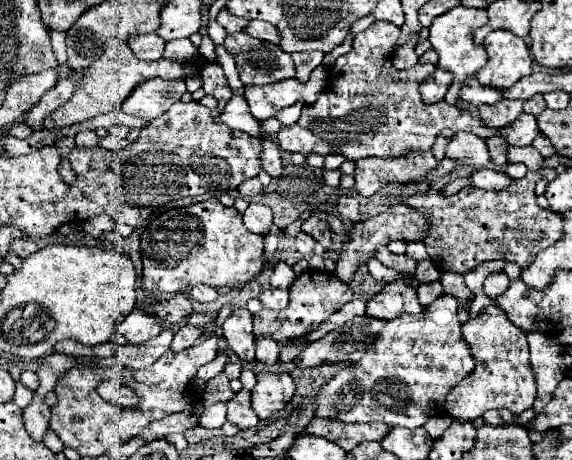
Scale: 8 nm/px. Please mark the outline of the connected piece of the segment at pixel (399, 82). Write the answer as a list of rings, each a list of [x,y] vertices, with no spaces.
[[[374,21],[366,31],[354,37],[352,51],[338,57],[330,69],[330,85],[316,103],[304,107],[302,117],[292,127],[278,133],[278,143],[290,153],[344,155],[350,161],[364,157],[400,157],[418,151],[430,151],[442,129],[468,131],[482,139],[502,135],[508,145],[530,145],[540,135],[534,115],[518,115],[510,127],[490,129],[482,119],[466,109],[448,103],[422,103],[418,85],[434,71],[434,65],[414,65],[408,71],[396,71],[392,65],[392,47],[400,29],[388,21]]]

